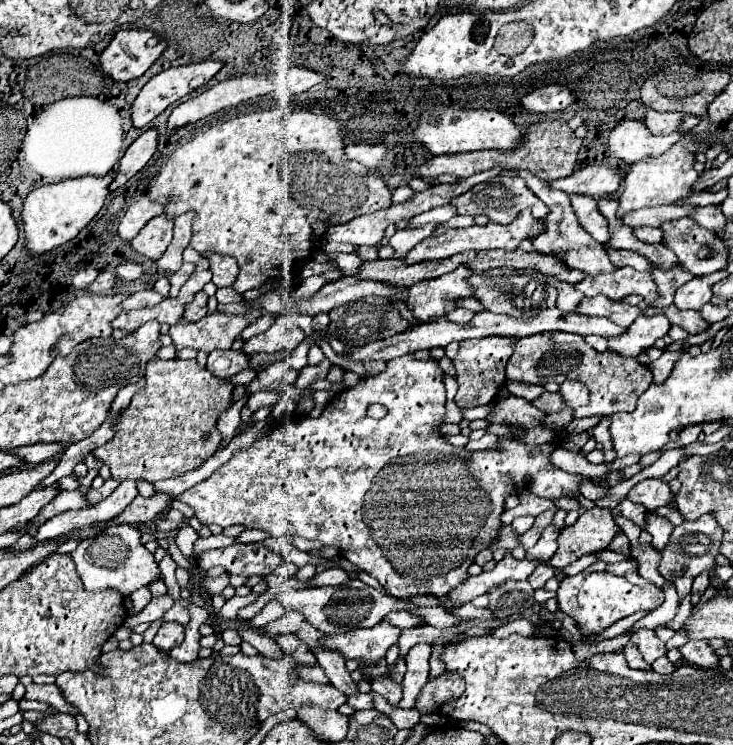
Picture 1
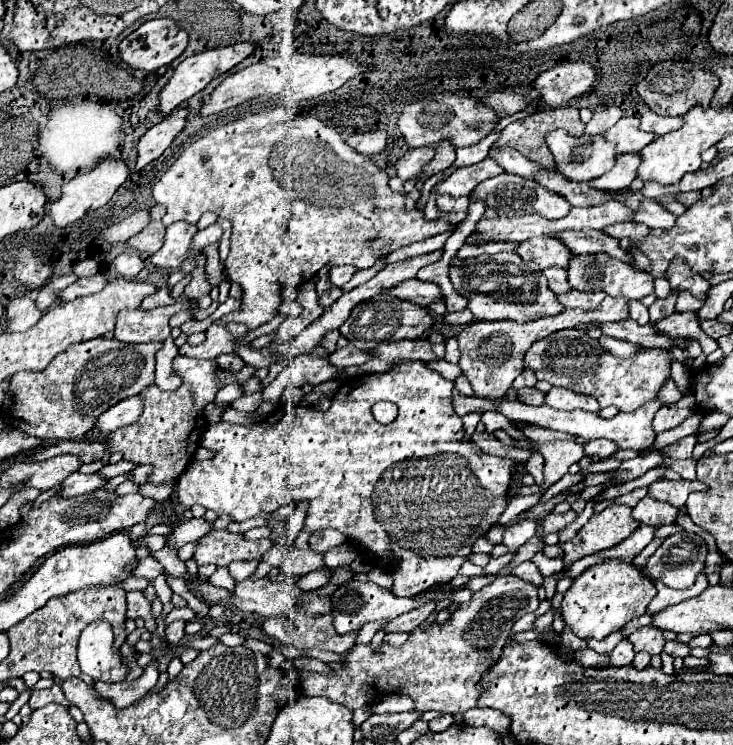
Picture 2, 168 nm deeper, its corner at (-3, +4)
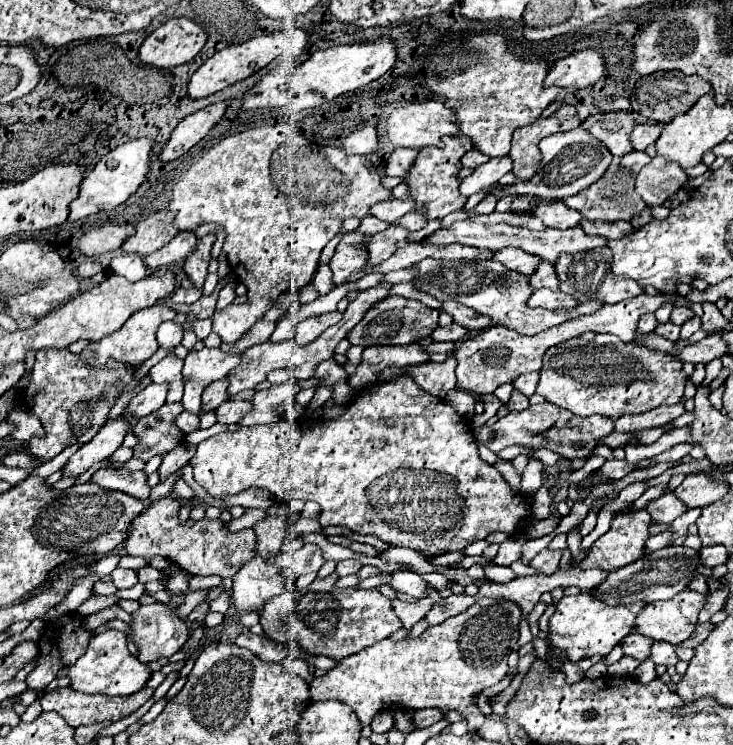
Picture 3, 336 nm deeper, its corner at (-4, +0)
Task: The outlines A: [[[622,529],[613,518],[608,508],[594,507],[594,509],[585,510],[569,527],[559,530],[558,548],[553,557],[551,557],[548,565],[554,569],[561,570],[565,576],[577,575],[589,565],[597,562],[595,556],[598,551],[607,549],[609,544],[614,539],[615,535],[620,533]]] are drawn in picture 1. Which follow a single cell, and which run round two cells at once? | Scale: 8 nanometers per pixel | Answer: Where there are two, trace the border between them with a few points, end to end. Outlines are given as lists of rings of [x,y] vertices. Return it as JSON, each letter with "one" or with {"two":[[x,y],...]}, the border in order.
{"A":{"two":[[594,554],[583,555],[561,570]]}}

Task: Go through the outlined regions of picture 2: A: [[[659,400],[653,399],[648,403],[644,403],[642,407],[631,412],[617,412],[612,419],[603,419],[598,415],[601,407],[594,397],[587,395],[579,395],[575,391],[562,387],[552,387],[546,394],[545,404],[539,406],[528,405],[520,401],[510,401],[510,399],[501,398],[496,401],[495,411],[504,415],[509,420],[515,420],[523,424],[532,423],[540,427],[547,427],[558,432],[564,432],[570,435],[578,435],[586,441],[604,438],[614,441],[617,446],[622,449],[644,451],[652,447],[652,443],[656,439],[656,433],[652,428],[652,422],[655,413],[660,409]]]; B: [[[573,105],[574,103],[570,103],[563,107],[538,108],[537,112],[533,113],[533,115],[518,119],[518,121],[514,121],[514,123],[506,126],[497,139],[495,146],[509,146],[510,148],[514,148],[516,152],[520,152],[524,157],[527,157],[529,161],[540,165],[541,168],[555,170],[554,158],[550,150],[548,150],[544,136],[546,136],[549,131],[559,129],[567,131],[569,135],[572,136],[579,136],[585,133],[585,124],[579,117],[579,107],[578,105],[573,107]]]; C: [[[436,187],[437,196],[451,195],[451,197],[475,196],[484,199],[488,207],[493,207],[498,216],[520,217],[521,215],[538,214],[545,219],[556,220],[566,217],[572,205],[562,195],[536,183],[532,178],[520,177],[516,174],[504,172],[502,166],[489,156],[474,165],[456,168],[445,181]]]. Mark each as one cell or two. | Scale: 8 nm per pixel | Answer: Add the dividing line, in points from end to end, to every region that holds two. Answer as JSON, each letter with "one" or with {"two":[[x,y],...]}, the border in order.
{"A":{"two":[[545,404],[559,410],[580,409],[597,414]]},"B":"one","C":{"two":[[504,172],[483,180],[472,191],[472,194]]}}

